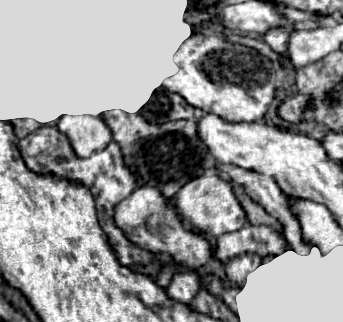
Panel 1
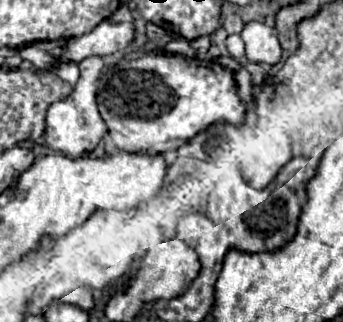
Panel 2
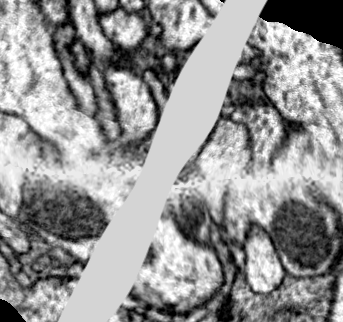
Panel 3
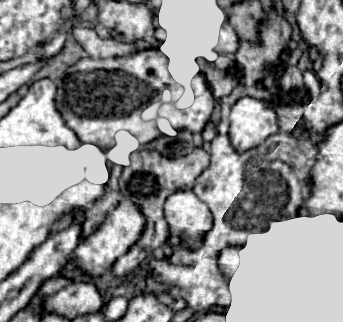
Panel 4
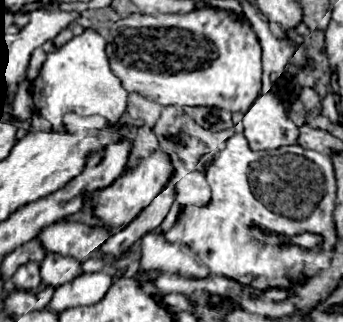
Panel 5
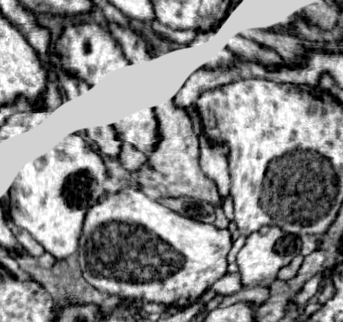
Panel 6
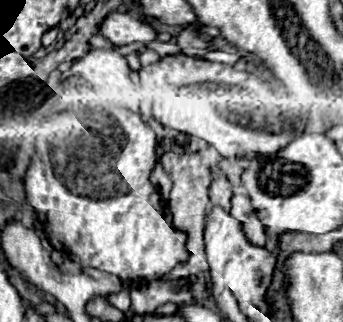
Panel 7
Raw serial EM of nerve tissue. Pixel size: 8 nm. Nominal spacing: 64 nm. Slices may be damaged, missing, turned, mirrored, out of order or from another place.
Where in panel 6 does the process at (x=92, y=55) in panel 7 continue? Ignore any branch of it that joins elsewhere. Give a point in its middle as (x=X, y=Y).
(x=264, y=249)

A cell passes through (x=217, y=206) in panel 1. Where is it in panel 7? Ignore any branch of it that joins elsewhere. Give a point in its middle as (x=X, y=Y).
(x=244, y=273)

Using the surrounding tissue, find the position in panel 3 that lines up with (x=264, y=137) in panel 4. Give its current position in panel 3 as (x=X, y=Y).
(x=279, y=262)

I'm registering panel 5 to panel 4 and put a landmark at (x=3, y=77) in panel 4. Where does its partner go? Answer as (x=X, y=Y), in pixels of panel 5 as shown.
(x=59, y=11)

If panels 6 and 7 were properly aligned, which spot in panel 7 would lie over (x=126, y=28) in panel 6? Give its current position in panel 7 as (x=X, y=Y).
(x=223, y=303)

